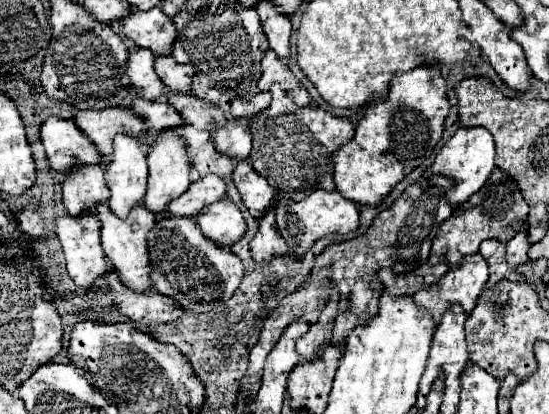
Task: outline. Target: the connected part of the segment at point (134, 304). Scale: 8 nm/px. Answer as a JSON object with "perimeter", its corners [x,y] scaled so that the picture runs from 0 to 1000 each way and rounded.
{"perimeter":[[[211,655],[193,664],[193,679],[200,688],[197,713],[211,727],[211,742],[222,761],[237,766],[248,780],[262,785],[295,785],[295,780],[313,780],[328,771],[332,742],[317,732],[317,722],[291,713],[288,703],[270,703],[270,708],[248,708],[233,693],[226,693],[211,664]]]}

